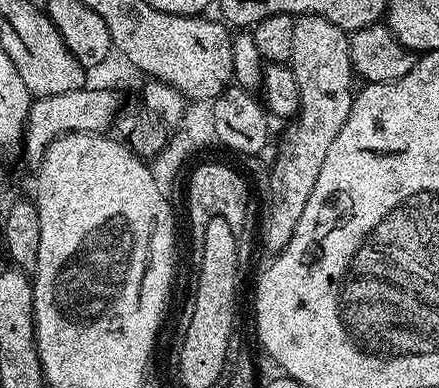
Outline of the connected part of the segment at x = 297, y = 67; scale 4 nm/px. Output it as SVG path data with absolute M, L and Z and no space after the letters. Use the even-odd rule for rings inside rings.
M298 16L295 22L290 67L294 78L298 78L300 109L294 122L285 127L289 128L280 140L280 149L272 164L272 177L268 180L264 213L260 216L260 240L271 254L279 254L290 238L294 238L294 226L298 226L298 221L302 219L306 202L310 202L314 182L318 182L322 162L326 162L326 150L330 150L330 142L338 138L338 130L346 126L354 99L349 33L321 16Z

